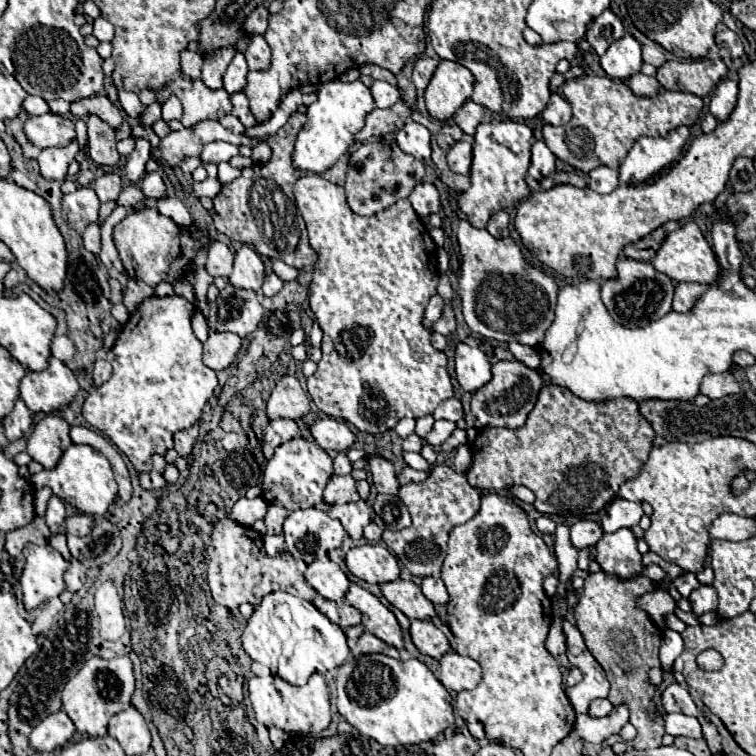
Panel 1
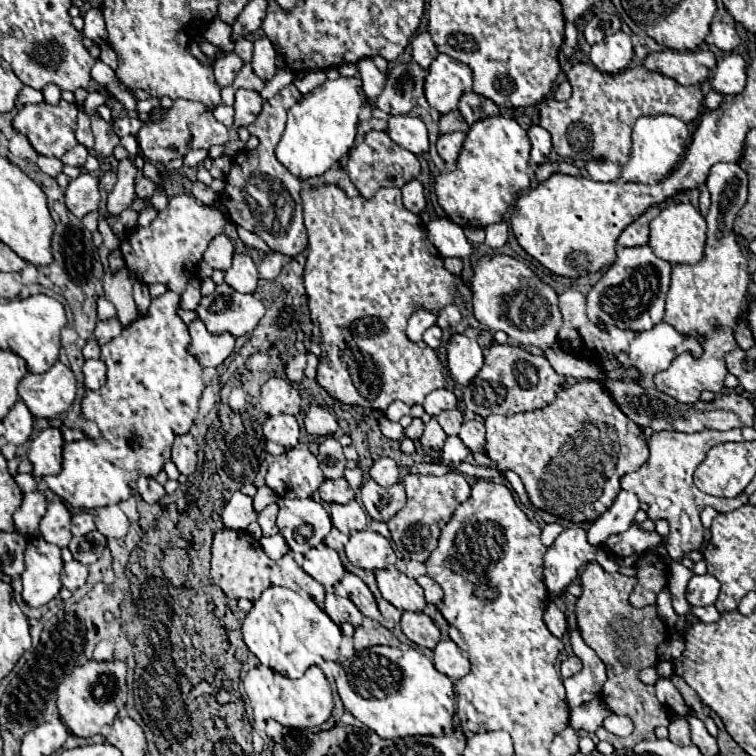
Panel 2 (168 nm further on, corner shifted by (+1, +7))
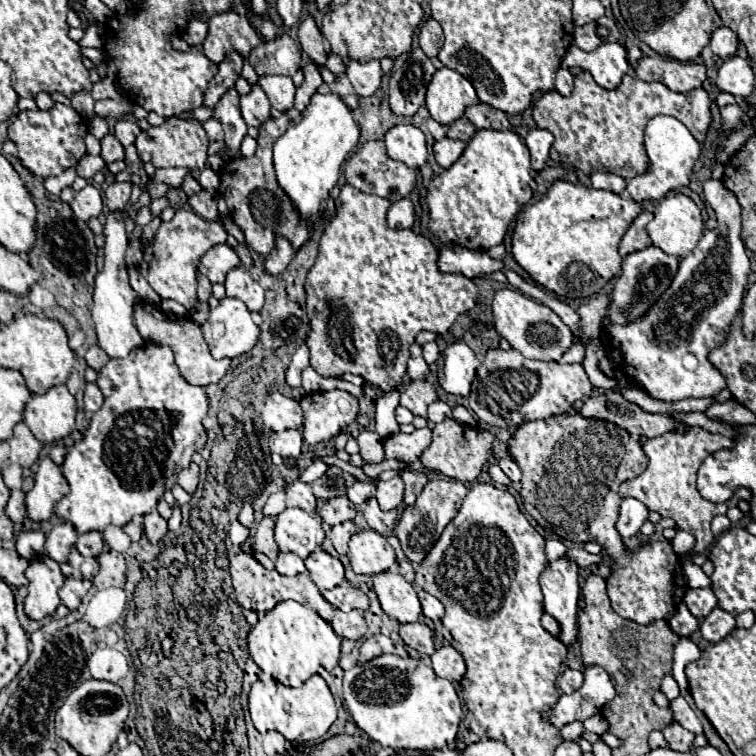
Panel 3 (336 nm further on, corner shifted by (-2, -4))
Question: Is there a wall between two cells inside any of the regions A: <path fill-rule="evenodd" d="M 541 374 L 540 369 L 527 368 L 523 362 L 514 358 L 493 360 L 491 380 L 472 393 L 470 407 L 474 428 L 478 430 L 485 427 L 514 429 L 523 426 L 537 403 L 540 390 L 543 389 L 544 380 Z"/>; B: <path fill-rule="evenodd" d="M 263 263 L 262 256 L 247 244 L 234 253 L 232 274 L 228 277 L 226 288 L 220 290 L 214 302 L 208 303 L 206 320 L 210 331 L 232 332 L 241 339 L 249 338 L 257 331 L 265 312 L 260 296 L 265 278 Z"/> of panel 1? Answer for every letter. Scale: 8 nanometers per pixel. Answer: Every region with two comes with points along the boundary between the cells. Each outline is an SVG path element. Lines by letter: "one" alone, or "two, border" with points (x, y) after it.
A: one
B: two, border (228, 283), (230, 282), (235, 287), (253, 289), (259, 294)

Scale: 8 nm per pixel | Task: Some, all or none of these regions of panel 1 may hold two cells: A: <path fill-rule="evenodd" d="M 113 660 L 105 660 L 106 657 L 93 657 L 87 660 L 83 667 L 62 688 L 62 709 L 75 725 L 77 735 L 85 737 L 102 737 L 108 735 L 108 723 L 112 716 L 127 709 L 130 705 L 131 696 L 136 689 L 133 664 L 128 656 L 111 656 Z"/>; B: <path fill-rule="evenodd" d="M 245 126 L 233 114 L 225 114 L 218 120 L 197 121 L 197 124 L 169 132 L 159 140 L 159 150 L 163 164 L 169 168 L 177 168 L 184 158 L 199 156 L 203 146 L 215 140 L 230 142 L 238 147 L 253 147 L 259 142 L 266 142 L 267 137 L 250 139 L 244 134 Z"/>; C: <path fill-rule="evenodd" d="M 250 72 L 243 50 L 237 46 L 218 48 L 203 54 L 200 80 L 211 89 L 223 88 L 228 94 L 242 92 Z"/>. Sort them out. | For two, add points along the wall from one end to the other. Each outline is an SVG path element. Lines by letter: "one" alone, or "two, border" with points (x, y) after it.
A: one
B: two, border (218, 121), (235, 133), (243, 133)
C: two, border (239, 49), (230, 60), (222, 75), (222, 87)

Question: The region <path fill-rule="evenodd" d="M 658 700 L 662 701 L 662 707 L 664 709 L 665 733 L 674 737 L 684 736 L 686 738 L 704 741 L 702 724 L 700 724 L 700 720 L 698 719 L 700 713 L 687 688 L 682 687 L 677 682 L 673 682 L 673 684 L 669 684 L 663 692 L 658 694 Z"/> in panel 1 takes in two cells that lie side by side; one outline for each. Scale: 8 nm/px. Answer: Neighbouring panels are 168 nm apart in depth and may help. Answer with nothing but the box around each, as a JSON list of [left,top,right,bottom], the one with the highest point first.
[[658,683,699,716],[664,713,704,741]]

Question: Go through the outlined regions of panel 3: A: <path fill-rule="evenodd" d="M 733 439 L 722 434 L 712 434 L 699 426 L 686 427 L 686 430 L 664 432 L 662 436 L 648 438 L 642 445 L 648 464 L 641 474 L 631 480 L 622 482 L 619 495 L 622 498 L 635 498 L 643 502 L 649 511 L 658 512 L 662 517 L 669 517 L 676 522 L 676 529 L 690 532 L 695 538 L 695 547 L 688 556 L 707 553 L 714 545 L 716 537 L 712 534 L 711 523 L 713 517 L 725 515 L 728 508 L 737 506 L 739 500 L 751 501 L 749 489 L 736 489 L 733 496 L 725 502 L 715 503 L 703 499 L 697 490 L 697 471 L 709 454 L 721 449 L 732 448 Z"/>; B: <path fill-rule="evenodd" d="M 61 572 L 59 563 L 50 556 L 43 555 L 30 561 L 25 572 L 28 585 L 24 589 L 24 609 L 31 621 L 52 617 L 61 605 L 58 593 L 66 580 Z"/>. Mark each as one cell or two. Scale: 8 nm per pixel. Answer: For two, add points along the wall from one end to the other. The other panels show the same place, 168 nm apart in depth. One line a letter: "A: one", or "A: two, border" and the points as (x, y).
A: one
B: one

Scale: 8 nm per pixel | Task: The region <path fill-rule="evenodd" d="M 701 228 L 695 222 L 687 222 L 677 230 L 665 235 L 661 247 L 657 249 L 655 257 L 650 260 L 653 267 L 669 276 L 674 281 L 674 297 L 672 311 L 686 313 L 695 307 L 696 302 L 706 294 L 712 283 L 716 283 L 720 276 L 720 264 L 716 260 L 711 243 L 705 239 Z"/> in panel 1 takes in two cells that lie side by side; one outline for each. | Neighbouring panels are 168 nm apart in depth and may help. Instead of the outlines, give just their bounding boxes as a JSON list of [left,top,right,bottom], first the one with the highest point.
[[650,221,720,284],[672,282,712,313]]

